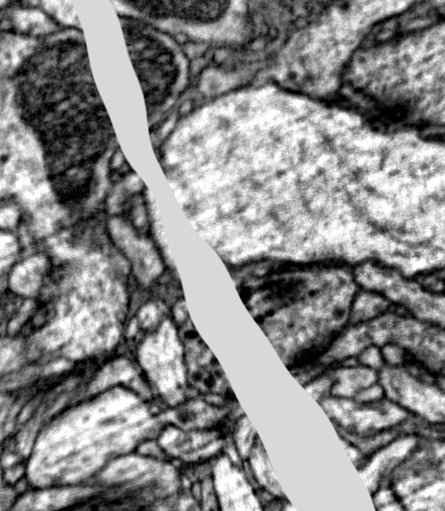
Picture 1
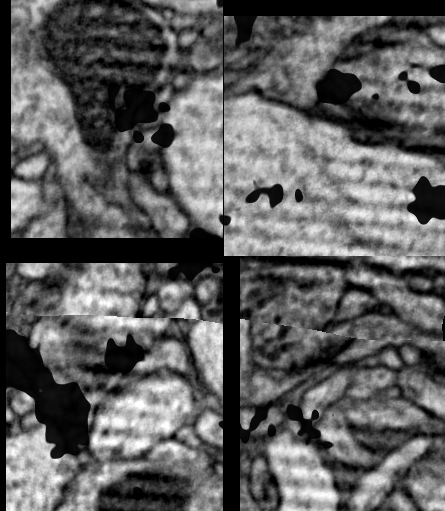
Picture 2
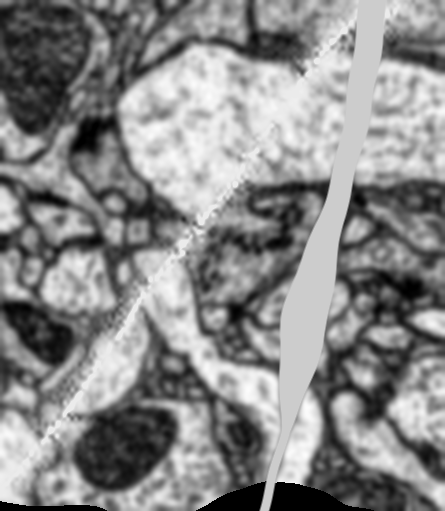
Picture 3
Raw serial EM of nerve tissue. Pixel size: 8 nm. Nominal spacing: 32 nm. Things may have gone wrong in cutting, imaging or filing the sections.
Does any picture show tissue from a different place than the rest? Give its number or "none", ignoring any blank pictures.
none

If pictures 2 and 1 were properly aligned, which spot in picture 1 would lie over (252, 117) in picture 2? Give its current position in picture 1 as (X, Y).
(269, 109)

